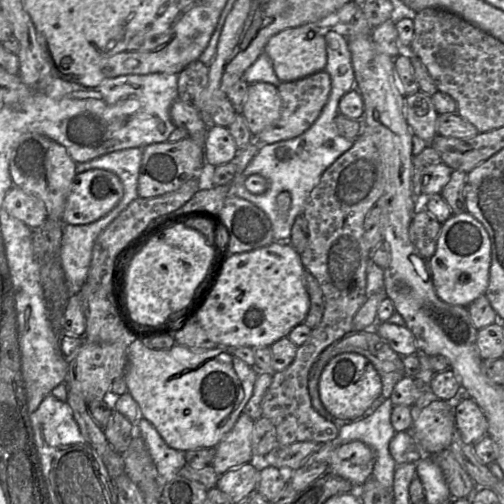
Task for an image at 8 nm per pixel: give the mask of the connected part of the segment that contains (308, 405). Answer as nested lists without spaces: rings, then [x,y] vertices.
[[[362,129],[353,146],[324,171],[306,202],[303,216],[308,222],[309,239],[306,248],[300,253],[300,258],[304,268],[316,278],[322,290],[324,312],[320,323],[312,329],[305,343],[298,346],[291,364],[273,373],[272,382],[261,401],[262,417],[274,425],[279,445],[301,441],[326,443],[335,441],[339,435],[339,428],[314,409],[308,392],[308,374],[314,362],[327,347],[353,332],[353,319],[367,300],[367,266],[372,252],[367,249],[364,242],[364,221],[381,197],[383,189],[384,177],[379,152],[371,135]]]

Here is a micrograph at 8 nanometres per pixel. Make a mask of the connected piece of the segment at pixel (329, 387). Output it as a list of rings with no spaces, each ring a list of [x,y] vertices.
[[[343,353],[324,368],[319,380],[319,394],[323,405],[335,418],[356,419],[382,395],[382,381],[368,358],[358,353]]]

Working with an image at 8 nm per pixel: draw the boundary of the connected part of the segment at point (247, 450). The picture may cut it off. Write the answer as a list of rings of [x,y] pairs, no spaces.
[[[242,412],[232,429],[217,444],[211,465],[218,475],[252,460],[251,435],[254,424],[255,421]]]

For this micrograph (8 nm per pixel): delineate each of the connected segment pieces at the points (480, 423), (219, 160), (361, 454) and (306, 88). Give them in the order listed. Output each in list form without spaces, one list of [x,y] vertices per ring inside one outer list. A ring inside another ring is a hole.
[[[462,397],[453,403],[456,428],[465,443],[474,445],[488,435],[488,420],[472,398]]]
[[[213,125],[209,128],[204,156],[210,166],[219,166],[234,160],[238,147],[228,128]]]
[[[352,441],[335,448],[328,472],[348,480],[358,490],[372,477],[374,464],[373,450],[361,441]]]
[[[323,70],[300,80],[281,82],[277,89],[282,101],[281,115],[275,123],[254,136],[254,140],[259,144],[273,144],[282,140],[292,139],[309,129],[319,117],[329,99],[331,78]]]

